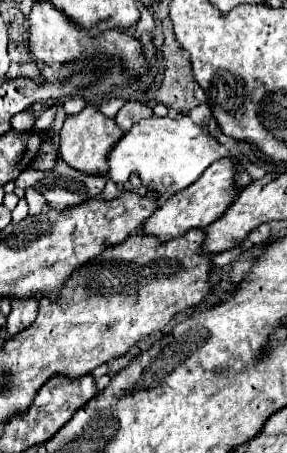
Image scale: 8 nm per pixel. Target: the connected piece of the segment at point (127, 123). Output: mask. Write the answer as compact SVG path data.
M127 102L119 112L117 112L117 126L123 128L125 132L131 130L131 126L135 126L137 122L141 122L143 118L151 118L151 108L147 108L141 102Z

